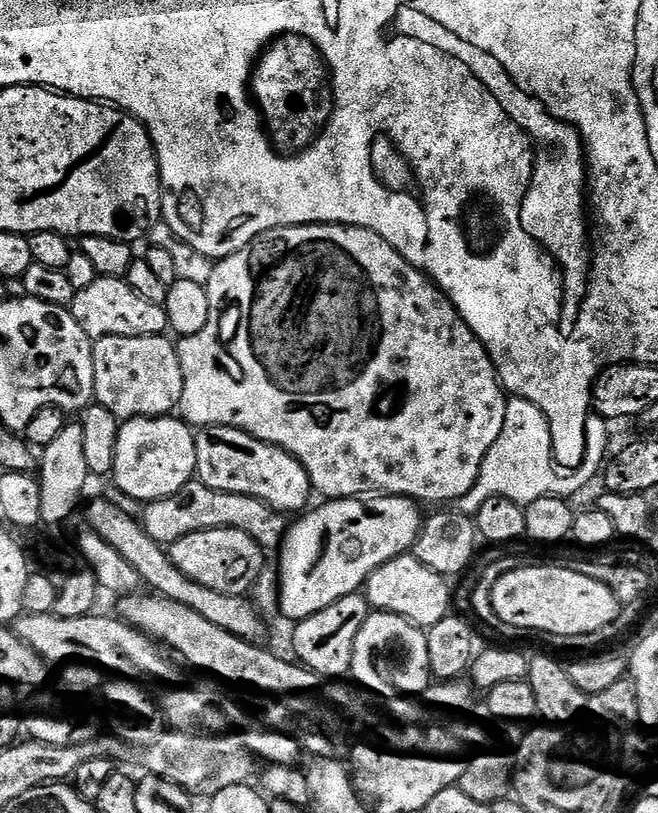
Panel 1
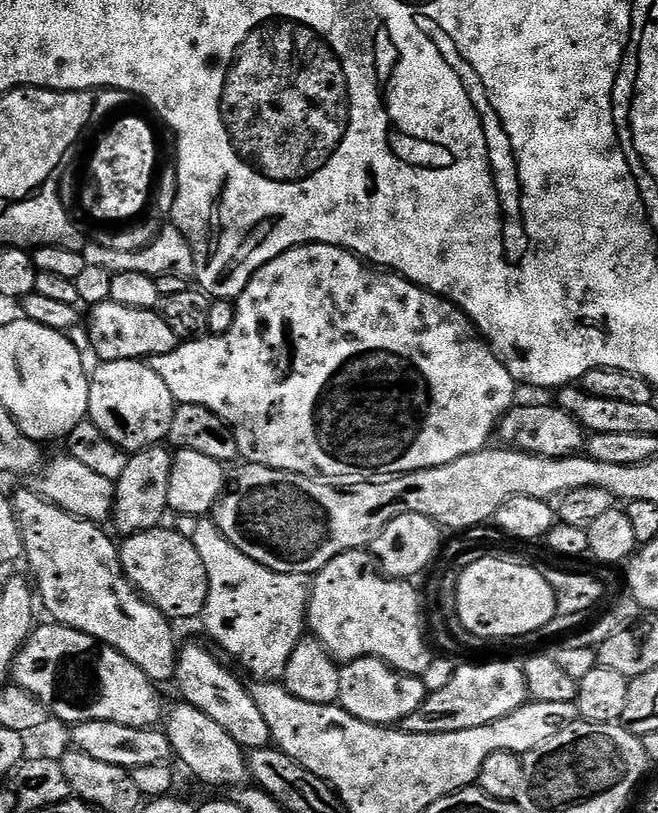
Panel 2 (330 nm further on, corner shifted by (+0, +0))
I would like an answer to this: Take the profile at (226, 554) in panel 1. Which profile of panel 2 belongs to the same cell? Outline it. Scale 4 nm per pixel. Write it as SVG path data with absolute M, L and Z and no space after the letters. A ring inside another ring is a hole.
M161 526L149 532L135 532L123 543L119 545L120 566L136 591L169 620L195 621L206 606L208 582L206 568L191 539Z

